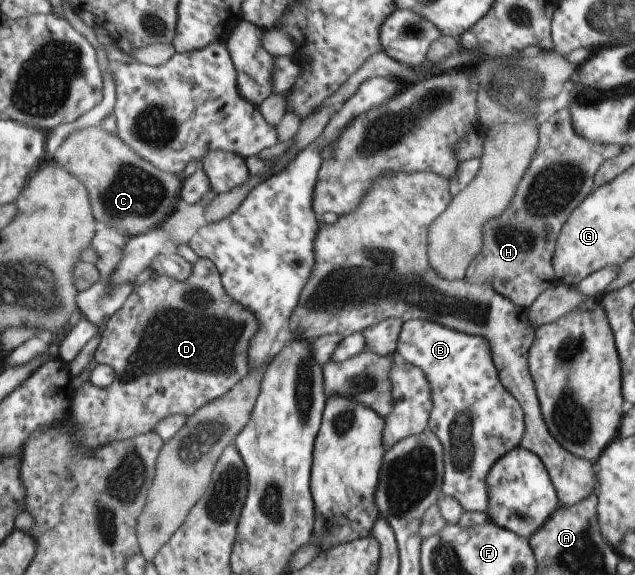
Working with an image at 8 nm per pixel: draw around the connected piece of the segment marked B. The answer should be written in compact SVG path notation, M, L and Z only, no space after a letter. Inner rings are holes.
M422 318L406 320L397 339L396 356L419 367L426 376L432 405L427 429L437 436L443 449L444 477L442 496L453 497L464 512L487 510L487 485L485 479L490 466L504 454L519 445L524 426L523 413L518 402L502 387L500 376L494 367L489 344L482 336L465 334Z

